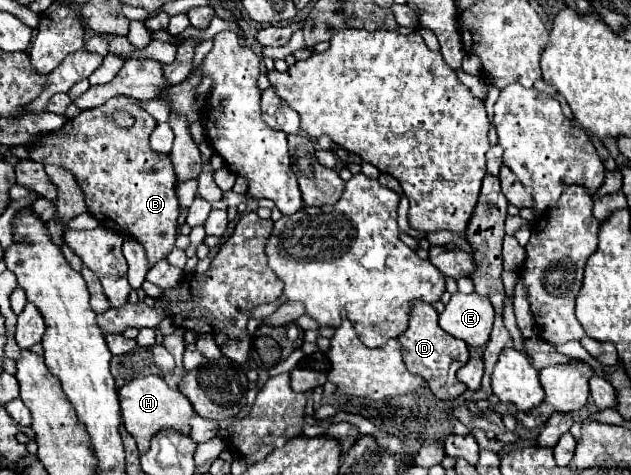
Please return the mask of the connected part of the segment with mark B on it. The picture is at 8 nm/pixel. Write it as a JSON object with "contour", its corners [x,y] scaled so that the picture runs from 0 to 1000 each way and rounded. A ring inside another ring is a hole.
{"contour":[[[181,204],[162,225],[130,234],[124,246],[108,251],[101,267],[67,284],[51,305],[41,301],[54,339],[108,356],[130,394],[139,444],[162,478],[212,499],[231,524],[238,562],[276,524],[282,478],[279,461],[285,453],[279,419],[282,377],[273,339],[266,326],[247,322],[235,301],[244,267],[244,246],[235,242],[216,213],[203,204]],[[181,229],[200,229],[216,251],[212,267],[184,267],[174,251]]]}

